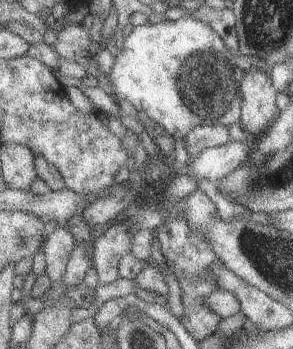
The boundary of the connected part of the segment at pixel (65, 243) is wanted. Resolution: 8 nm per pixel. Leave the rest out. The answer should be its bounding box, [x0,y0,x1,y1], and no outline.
[44,226,77,282]

